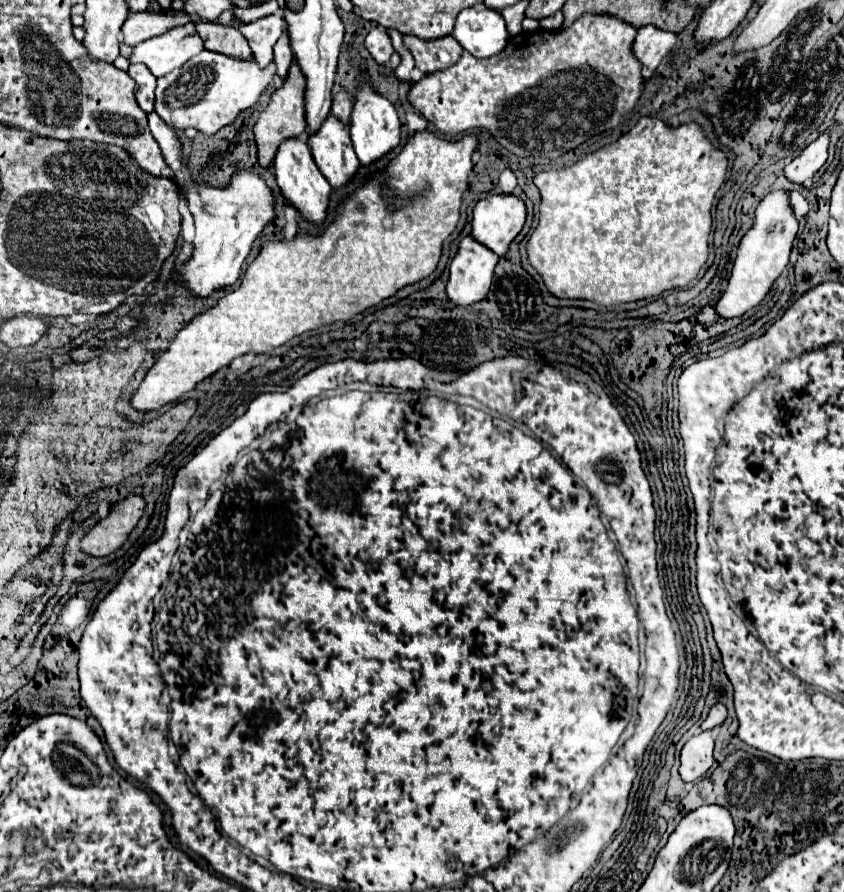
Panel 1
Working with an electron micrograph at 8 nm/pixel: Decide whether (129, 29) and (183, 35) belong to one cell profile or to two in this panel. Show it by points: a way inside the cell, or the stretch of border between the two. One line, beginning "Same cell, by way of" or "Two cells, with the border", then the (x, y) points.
Two cells, with the border (133, 47), (141, 44), (144, 40), (161, 36), (170, 30), (176, 29), (178, 26), (186, 25), (190, 22), (196, 23)

